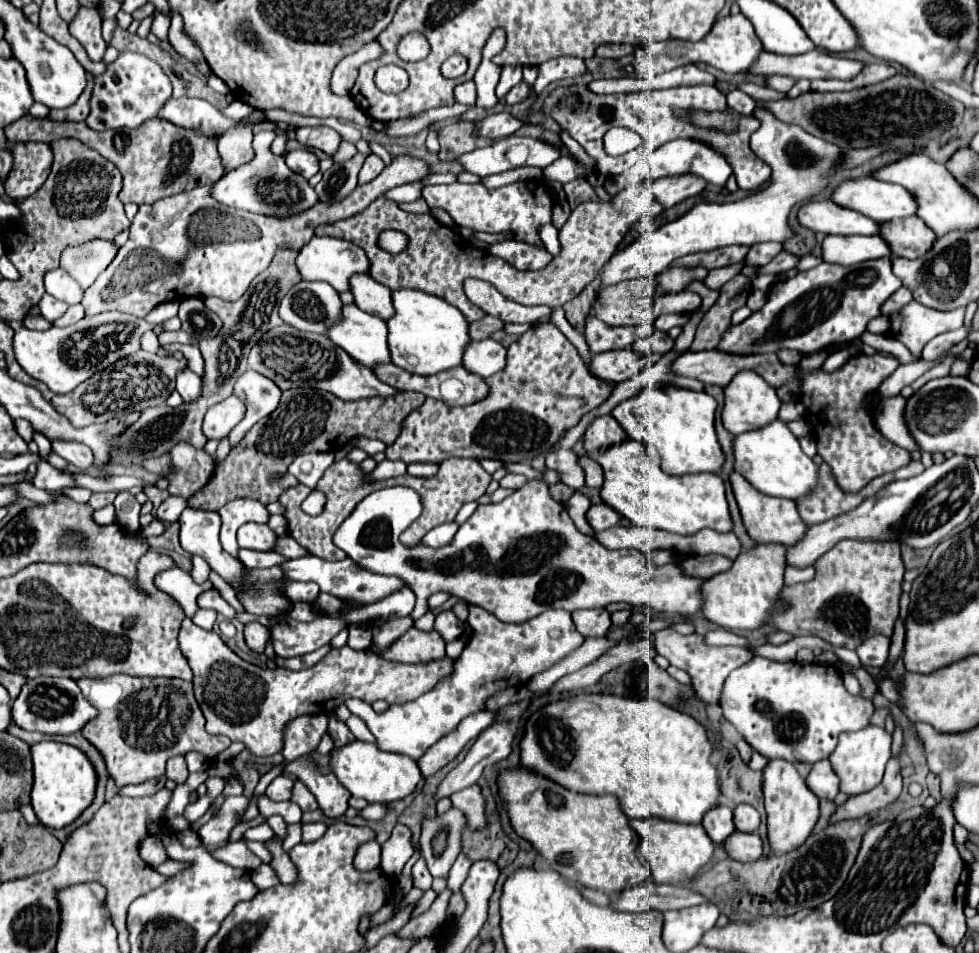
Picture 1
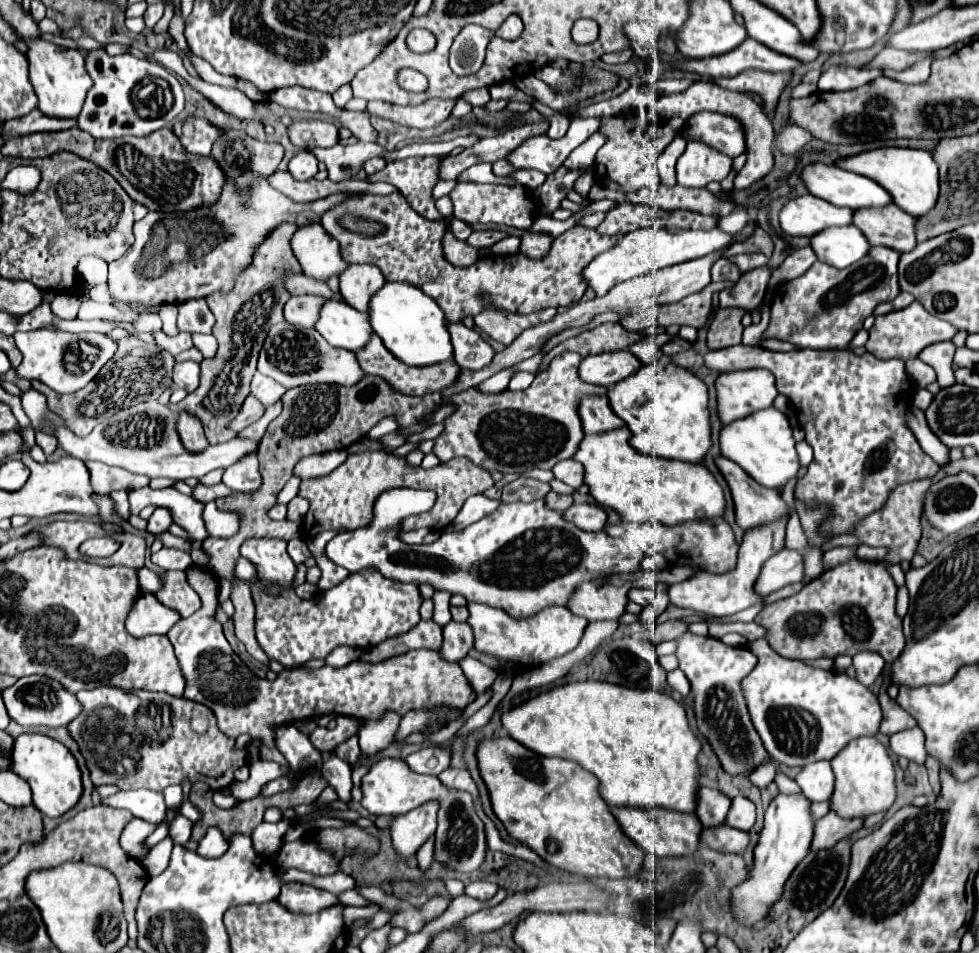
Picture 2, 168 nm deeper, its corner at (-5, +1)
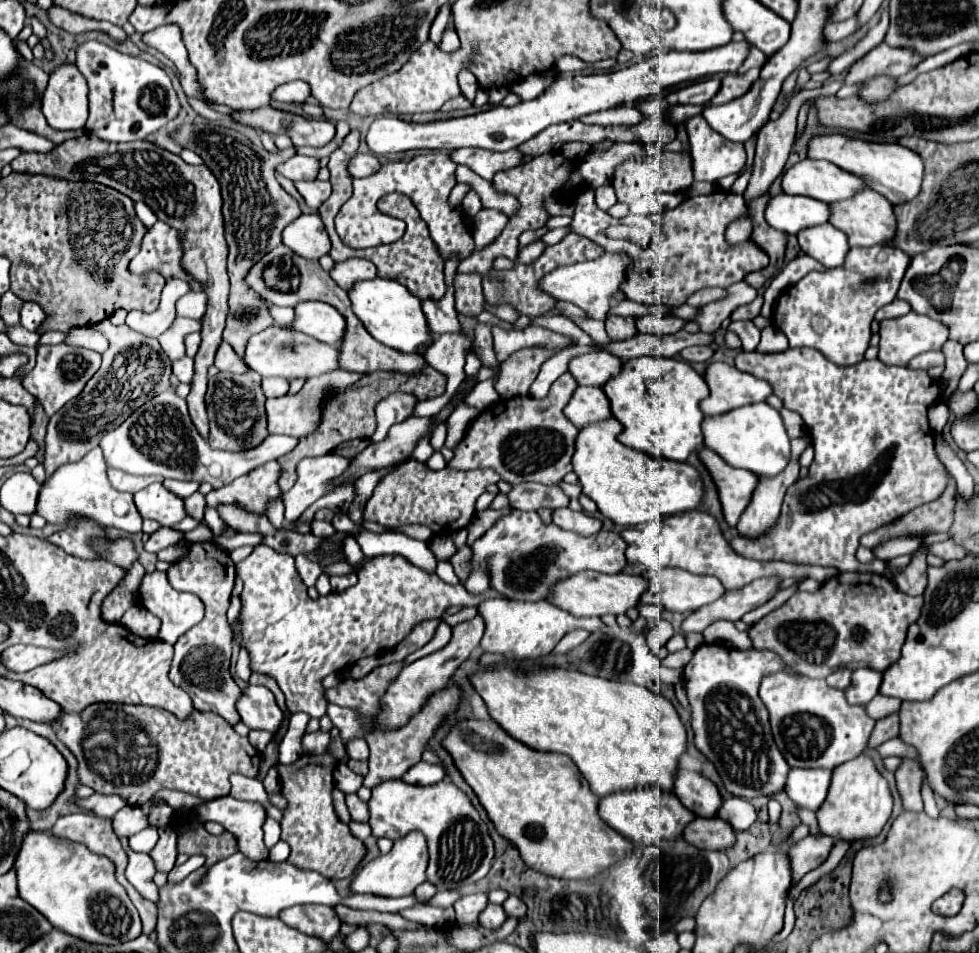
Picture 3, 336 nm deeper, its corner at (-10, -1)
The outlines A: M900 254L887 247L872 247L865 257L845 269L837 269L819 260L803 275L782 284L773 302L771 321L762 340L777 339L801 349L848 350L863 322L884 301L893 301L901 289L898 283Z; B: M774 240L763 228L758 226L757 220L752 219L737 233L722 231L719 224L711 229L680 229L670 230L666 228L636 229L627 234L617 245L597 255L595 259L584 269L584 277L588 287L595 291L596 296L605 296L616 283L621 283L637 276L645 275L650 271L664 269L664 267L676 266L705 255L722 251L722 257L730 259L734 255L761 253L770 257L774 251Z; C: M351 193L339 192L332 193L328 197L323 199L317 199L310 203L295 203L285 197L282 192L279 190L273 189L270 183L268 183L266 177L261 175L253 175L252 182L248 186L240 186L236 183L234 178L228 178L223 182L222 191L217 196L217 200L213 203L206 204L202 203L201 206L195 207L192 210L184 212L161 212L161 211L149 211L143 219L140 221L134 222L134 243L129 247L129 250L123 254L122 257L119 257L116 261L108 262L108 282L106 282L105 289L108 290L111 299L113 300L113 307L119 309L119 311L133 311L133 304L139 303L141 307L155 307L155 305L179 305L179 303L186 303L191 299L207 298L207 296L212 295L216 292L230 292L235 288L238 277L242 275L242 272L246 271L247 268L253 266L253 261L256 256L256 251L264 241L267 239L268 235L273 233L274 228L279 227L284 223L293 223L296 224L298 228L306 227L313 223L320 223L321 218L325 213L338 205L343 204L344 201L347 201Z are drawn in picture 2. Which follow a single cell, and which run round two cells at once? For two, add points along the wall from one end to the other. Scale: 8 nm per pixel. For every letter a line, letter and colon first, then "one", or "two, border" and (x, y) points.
A: one
B: two, border (759, 227), (748, 238), (730, 244), (721, 250)
C: one

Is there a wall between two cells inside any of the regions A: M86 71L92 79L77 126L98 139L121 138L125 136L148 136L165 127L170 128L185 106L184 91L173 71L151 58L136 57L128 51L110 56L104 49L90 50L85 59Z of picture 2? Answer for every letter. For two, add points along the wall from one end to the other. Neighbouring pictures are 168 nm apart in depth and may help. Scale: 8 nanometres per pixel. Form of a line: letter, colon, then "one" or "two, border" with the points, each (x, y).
A: one

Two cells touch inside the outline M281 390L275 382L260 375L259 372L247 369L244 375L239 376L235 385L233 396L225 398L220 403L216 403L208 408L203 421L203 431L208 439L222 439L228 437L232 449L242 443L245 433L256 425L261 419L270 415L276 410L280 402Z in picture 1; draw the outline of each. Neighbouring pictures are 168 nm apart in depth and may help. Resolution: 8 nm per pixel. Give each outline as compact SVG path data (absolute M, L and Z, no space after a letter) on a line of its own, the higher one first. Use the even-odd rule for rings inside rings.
M247 369L244 375L239 376L233 396L240 397L240 400L244 401L246 415L227 436L232 449L242 443L245 433L252 426L276 410L282 392L275 382L251 369Z
M230 396L208 408L203 421L203 431L208 439L222 439L243 420L246 406L240 397Z

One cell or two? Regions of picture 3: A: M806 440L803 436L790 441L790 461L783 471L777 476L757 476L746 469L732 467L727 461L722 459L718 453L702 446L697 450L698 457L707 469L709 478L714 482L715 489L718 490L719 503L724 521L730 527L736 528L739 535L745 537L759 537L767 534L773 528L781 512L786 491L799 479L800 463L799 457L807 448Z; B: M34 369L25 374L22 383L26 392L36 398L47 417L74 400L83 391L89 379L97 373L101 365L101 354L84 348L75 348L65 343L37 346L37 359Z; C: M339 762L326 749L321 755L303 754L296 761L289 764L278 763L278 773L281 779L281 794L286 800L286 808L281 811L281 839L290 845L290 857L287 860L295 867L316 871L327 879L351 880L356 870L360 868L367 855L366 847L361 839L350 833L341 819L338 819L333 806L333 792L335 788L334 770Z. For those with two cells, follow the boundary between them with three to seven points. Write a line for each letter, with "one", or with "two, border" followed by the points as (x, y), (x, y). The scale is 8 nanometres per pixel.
A: two, border (758, 476), (756, 486), (753, 489), (749, 502), (737, 520), (736, 527)
B: one
C: one

